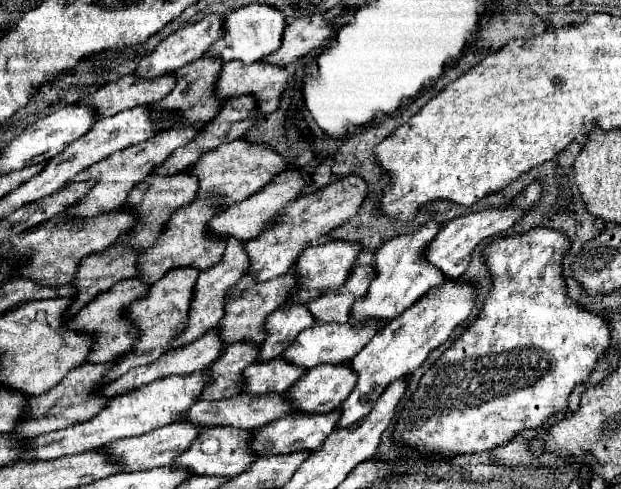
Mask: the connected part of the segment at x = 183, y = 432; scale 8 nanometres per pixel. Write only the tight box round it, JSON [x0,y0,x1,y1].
[100,421,202,473]

